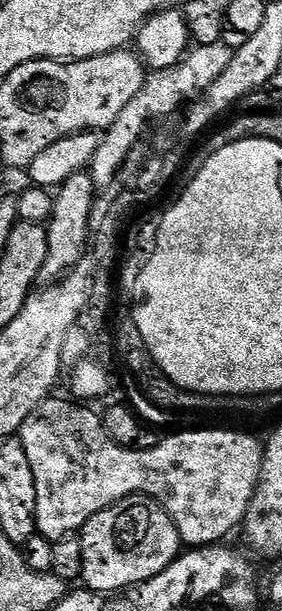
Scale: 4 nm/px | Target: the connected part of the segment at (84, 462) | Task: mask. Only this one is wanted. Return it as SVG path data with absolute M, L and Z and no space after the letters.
M49 399L43 401L35 411L30 415L30 419L26 419L26 423L22 423L18 440L22 443L22 447L26 447L26 456L30 458L30 468L34 470L34 488L38 491L38 511L36 512L36 531L41 537L47 537L49 541L57 541L63 537L71 537L79 534L84 528L86 522L94 519L94 515L98 515L102 511L106 511L112 505L117 505L122 499L133 495L143 495L145 497L153 497L155 501L160 503L172 517L172 522L178 527L181 542L188 547L211 547L221 544L232 532L239 530L244 523L244 517L248 513L250 503L256 494L256 488L260 482L260 472L264 470L264 445L252 433L239 433L236 429L196 429L193 433L176 433L173 437L165 436L158 447L154 447L150 451L134 451L126 447L118 447L118 443L114 443L114 439L110 439L110 435L104 426L104 418L99 412L95 413L95 408L89 407L84 403L77 403L75 400L56 401L57 399Z

